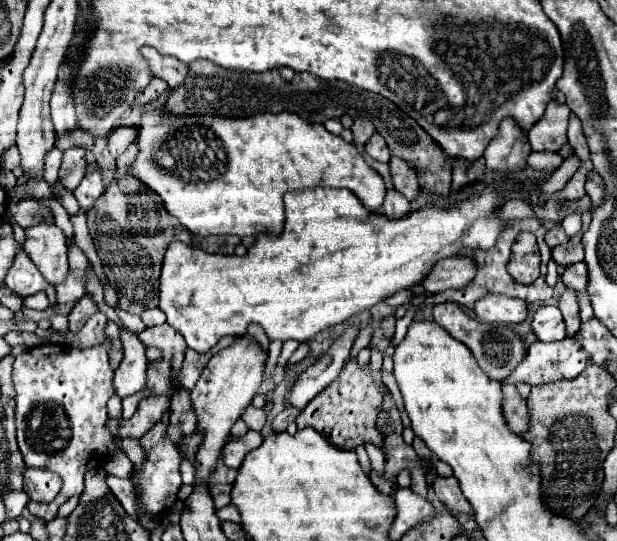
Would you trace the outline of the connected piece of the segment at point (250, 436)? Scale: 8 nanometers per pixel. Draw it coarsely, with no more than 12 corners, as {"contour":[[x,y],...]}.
{"contour":[[248,429],[230,437],[222,449],[224,465],[238,469],[242,457],[262,443],[262,435]]}

